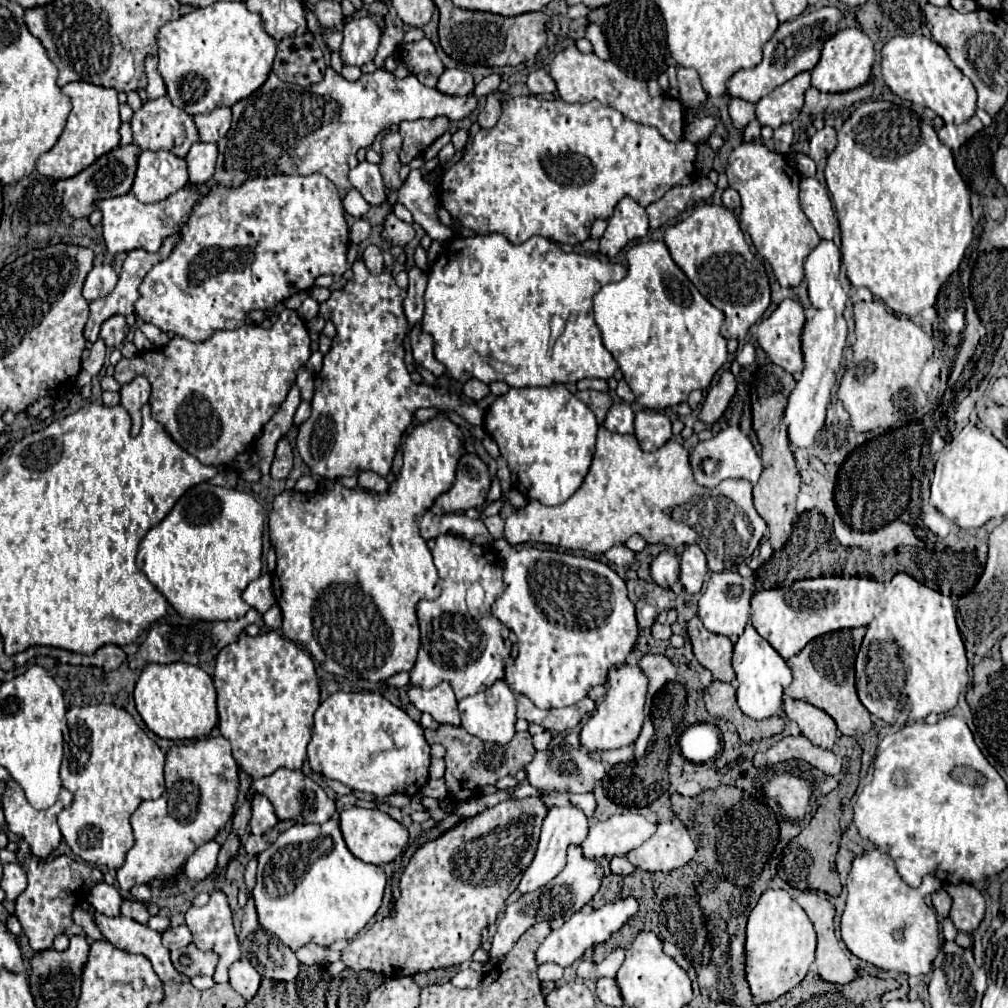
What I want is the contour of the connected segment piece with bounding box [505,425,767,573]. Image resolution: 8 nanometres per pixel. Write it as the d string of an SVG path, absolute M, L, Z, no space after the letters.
M601 425L593 463L581 487L565 503L557 507L545 507L539 501L529 501L527 507L513 511L505 521L505 539L511 545L535 541L555 547L559 545L573 551L581 549L591 555L597 555L609 551L615 545L625 543L631 535L641 535L649 545L665 545L673 549L685 545L699 545L701 551L707 555L709 571L719 573L725 569L733 569L741 561L749 559L767 531L765 521L753 507L751 489L753 485L747 479L725 479L715 489L701 487L693 479L689 467L689 449L681 443L667 441L663 447L655 451L641 451L635 435L609 433Z

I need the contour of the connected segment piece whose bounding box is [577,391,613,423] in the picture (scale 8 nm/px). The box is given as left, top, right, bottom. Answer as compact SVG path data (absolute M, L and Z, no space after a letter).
M577 391L577 397L595 413L597 423L603 423L607 409L611 407L611 397L609 393L601 393L601 391Z

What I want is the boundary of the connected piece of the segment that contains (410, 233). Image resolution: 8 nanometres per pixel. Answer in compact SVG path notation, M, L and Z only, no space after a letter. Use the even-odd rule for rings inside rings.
M391 213L391 215L385 219L383 237L385 237L387 241L391 241L393 245L405 245L405 243L409 243L409 241L415 237L415 229L413 229L409 223L399 221L399 219Z

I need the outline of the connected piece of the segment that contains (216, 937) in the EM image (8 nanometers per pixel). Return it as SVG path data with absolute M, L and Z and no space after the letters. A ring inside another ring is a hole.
M213 891L207 905L203 905L203 907L189 907L189 911L185 913L185 921L187 921L187 927L193 933L193 943L201 951L215 951L215 953L219 953L219 961L213 975L215 983L228 982L229 965L233 965L241 957L241 949L239 949L239 941L237 941L237 935L235 935L235 929L233 929L231 909L227 905L225 893L223 891Z

